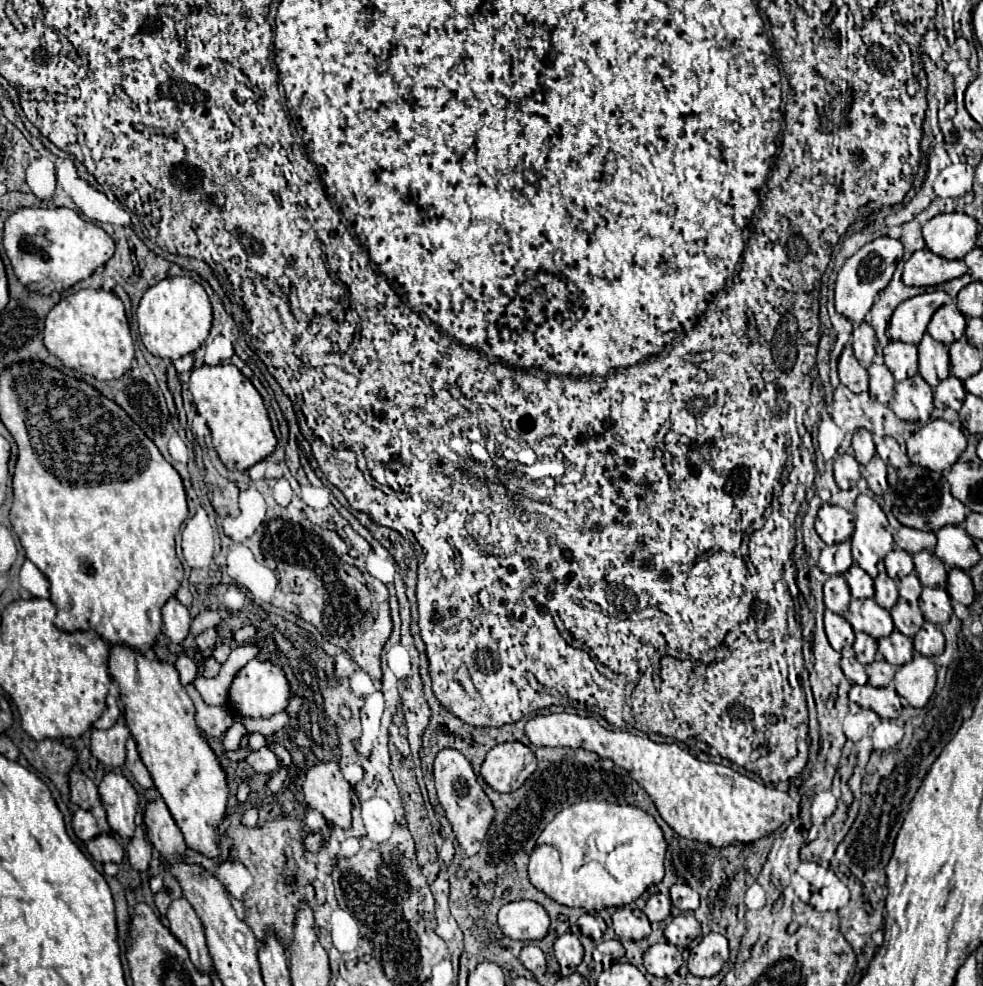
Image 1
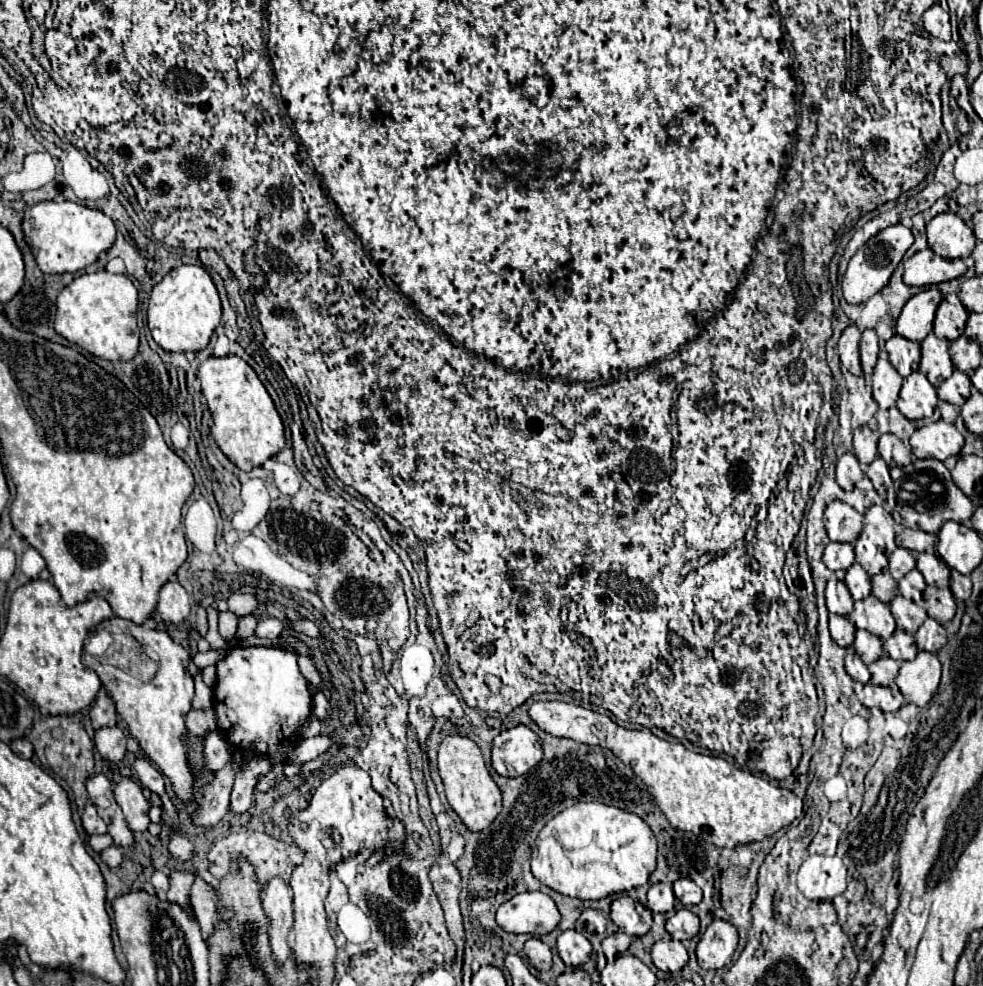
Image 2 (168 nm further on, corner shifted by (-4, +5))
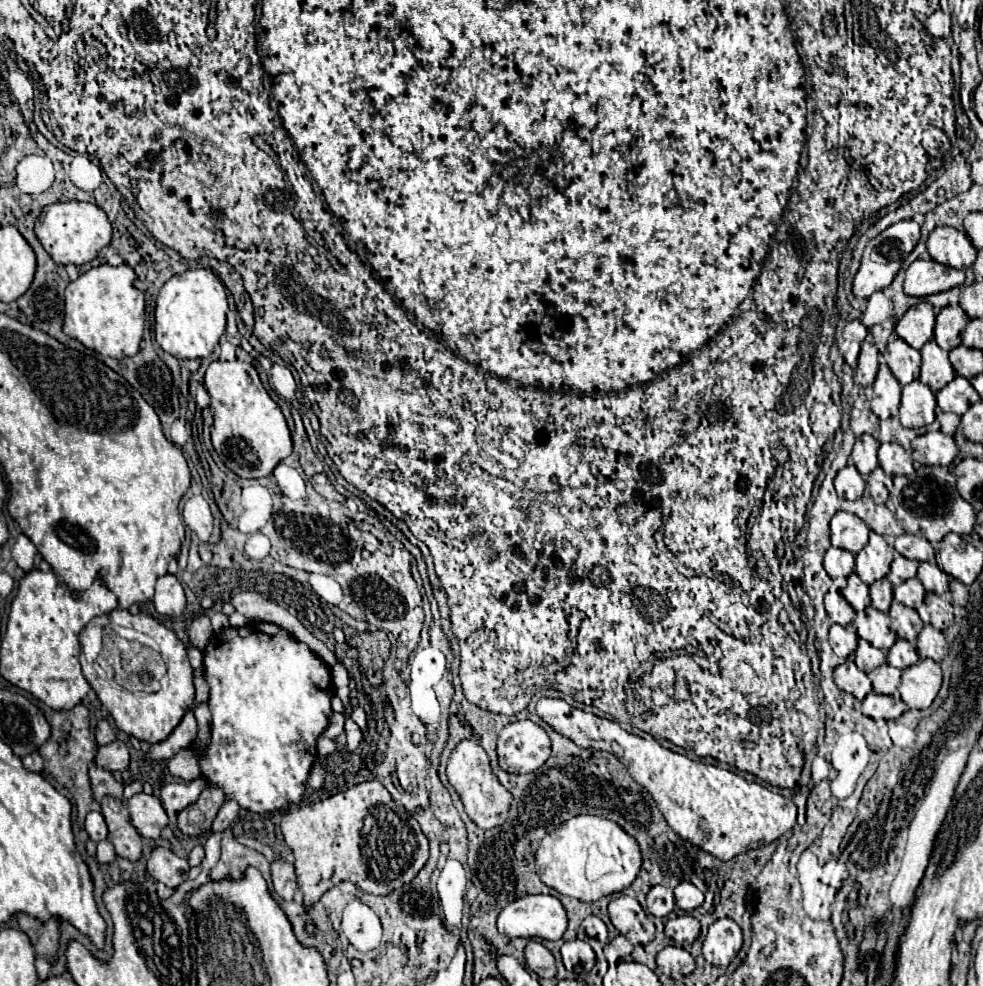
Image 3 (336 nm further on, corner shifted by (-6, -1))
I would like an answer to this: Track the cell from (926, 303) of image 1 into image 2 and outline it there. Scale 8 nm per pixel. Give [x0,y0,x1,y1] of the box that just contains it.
[896,288,942,340]

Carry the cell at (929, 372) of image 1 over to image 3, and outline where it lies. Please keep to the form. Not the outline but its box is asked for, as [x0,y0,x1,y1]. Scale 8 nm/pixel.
[920,340,956,392]

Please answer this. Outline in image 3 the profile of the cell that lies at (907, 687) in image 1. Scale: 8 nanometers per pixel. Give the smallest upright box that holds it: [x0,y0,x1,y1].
[900,660,942,710]

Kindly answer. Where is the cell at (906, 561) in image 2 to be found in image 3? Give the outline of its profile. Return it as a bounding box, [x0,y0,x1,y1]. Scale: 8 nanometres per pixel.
[886,554,918,586]

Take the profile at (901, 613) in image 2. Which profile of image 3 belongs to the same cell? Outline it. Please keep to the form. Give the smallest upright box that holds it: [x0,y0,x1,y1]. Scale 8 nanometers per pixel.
[888,602,924,644]

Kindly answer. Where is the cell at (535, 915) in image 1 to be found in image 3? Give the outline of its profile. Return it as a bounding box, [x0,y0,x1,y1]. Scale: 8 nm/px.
[498,894,566,940]

